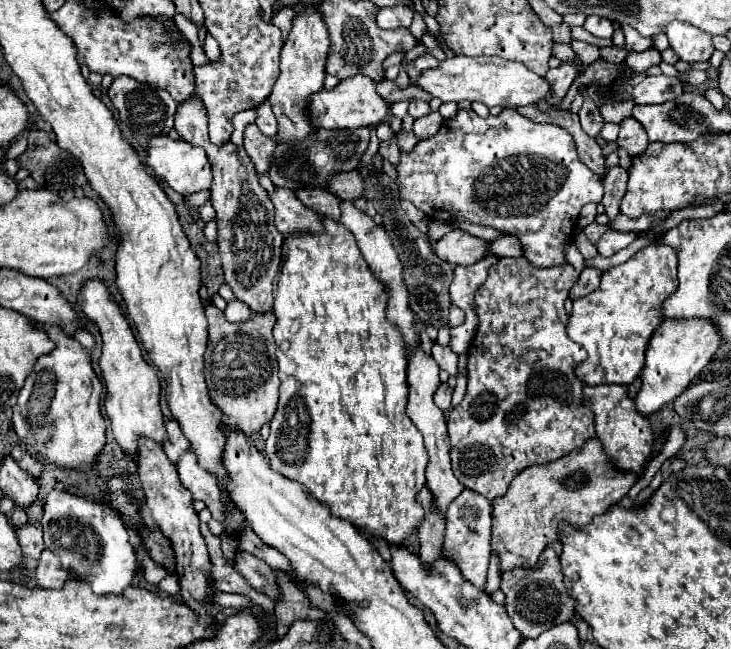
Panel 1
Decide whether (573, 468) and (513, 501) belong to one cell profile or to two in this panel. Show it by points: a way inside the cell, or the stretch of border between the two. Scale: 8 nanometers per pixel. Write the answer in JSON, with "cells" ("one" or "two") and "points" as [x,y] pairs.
{"cells":"one","points":[[543,478]]}

